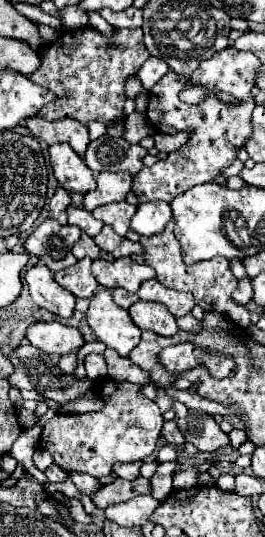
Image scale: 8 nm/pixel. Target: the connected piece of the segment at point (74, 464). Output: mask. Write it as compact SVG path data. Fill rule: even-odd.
M104 381L98 385L98 393L106 403L102 411L82 415L56 413L42 429L40 447L50 451L54 463L68 473L80 471L90 473L92 477L104 477L110 475L110 469L116 461L144 461L156 449L164 419L158 405L146 399L138 385Z

